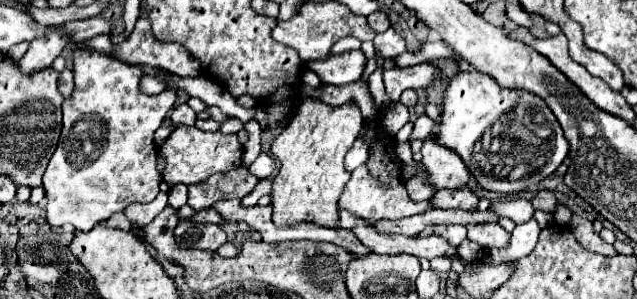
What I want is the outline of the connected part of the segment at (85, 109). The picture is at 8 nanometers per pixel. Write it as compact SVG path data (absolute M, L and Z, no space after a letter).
M49 29L43 37L33 39L27 53L21 57L21 61L17 61L17 65L21 67L21 71L41 71L45 67L51 67L53 59L61 55L67 45L72 45L74 49L72 70L75 87L72 95L62 103L61 139L43 175L43 189L47 199L45 211L47 223L51 227L73 225L77 231L91 231L95 225L105 223L113 213L123 211L127 205L149 203L157 197L161 173L157 171L157 145L153 141L153 133L161 127L167 111L173 107L177 91L169 87L159 95L145 95L139 89L139 81L143 77L143 69L139 65L129 65L121 59L89 49L83 43L75 43L63 29Z

